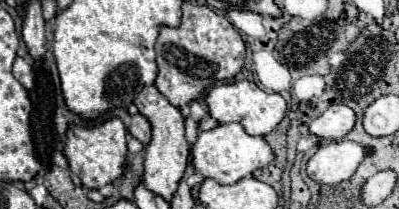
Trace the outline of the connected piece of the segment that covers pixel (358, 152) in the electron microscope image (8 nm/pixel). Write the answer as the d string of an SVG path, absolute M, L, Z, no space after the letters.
M348 140L326 142L308 160L306 174L316 184L334 186L344 180L350 180L364 156L366 150L356 142L348 142Z

